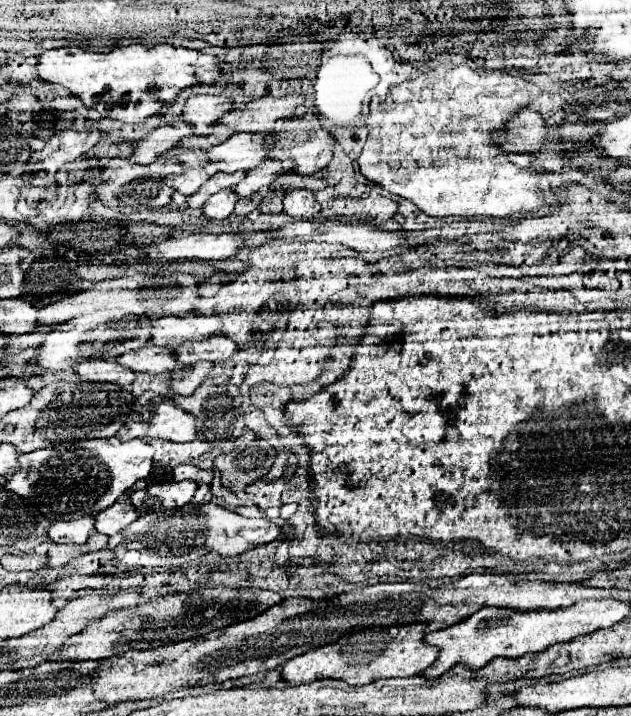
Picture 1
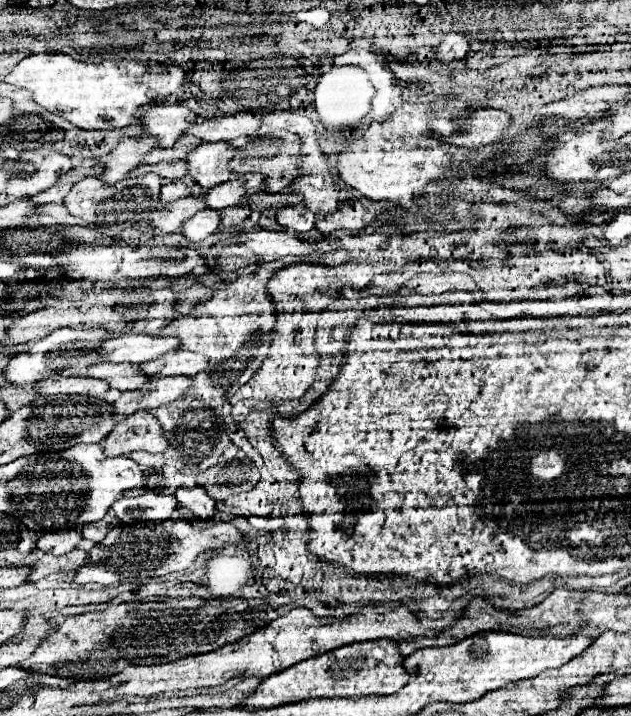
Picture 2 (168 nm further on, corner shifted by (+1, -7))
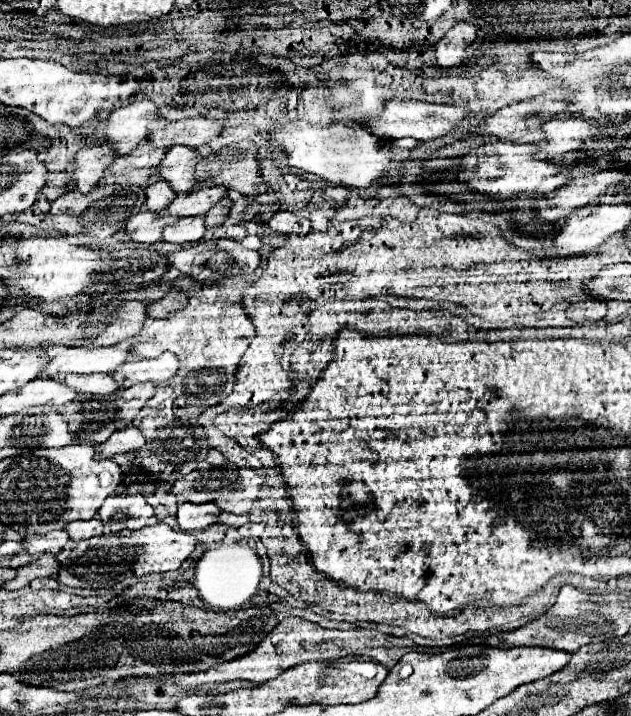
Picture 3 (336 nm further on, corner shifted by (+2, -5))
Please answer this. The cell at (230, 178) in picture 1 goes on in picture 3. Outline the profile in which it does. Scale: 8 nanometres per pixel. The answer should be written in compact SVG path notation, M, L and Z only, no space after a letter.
M141 211L135 217L131 217L125 225L125 231L129 233L131 241L139 243L157 243L161 241L161 233L167 225L173 225L177 217L159 217L151 211Z

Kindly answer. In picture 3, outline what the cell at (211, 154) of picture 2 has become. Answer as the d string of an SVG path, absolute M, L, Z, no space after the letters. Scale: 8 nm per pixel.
M171 147L157 169L161 173L161 179L169 181L177 193L191 193L199 187L195 167L203 159L205 157L193 147Z

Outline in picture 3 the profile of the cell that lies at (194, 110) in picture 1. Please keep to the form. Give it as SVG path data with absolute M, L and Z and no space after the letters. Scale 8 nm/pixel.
M135 101L127 107L113 111L107 125L109 143L115 145L117 155L135 151L141 143L149 141L151 125L161 121L159 107L153 101Z

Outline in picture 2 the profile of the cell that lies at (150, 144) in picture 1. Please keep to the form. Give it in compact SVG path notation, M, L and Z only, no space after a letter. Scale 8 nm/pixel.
M128 137L124 141L120 141L116 145L116 149L112 149L104 159L102 159L102 167L104 173L100 175L100 181L104 185L114 185L116 181L124 179L134 167L138 167L140 157L144 157L146 153L150 153L150 149L154 149L156 143L150 137Z

